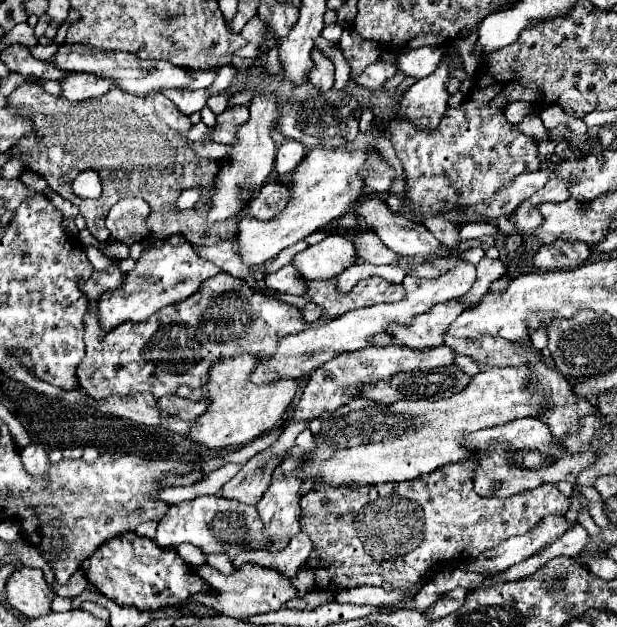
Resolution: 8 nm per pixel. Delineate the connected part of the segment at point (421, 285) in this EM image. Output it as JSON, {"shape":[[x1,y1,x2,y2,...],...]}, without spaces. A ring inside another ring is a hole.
{"shape":[[461,262,457,264,453,270,445,272,443,276,439,278,417,278,417,276,407,276,405,280,405,298,401,302,391,302,391,304,375,304,375,306,369,306,369,308,359,308,359,310,349,310,329,322,325,322,323,325,314,325,311,328,305,330,303,334,297,334,297,336,291,336,291,338,285,338,279,348,275,350,273,354,273,364,275,360,279,358,287,358,291,354,301,354,301,352,307,352,307,346,315,346,315,350,325,350,325,362,328,362,341,354,341,352,349,352,349,350,361,350,365,348,371,338,375,334,387,334,391,336,385,326,389,324,411,324,415,316,427,312,431,306,439,304,439,302,449,302,453,298,459,298,463,296,475,282,475,266,471,262]]}

